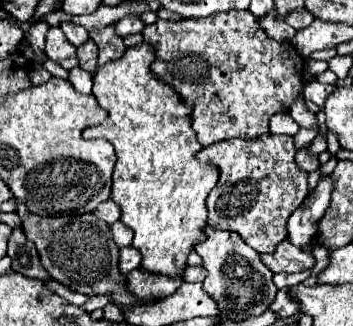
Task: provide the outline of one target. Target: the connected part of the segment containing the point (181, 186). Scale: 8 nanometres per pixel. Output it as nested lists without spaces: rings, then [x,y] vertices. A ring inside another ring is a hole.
[[[146,43],[128,49],[122,59],[110,61],[100,67],[94,75],[94,97],[108,111],[108,119],[96,127],[88,127],[82,135],[84,139],[108,139],[116,147],[116,165],[112,175],[112,195],[110,199],[122,209],[120,221],[134,231],[132,247],[140,251],[142,263],[140,271],[150,271],[152,275],[170,275],[170,279],[182,277],[188,267],[190,251],[206,241],[206,197],[218,181],[218,169],[212,163],[200,163],[196,153],[202,149],[194,129],[190,127],[190,109],[180,101],[174,91],[162,81],[154,79],[150,63],[154,61],[154,49]]]

